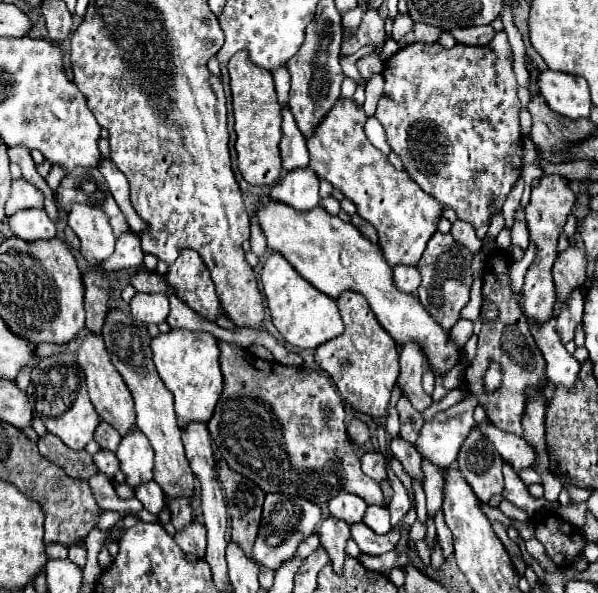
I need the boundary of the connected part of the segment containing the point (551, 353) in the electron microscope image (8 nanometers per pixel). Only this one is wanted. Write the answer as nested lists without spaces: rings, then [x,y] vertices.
[[[553,318],[547,322],[535,322],[535,320],[527,320],[527,322],[529,322],[529,330],[531,330],[537,346],[541,348],[541,352],[545,356],[547,378],[553,384],[563,384],[563,386],[571,388],[577,380],[581,364],[565,350],[565,346],[561,344],[561,338],[557,338]]]

